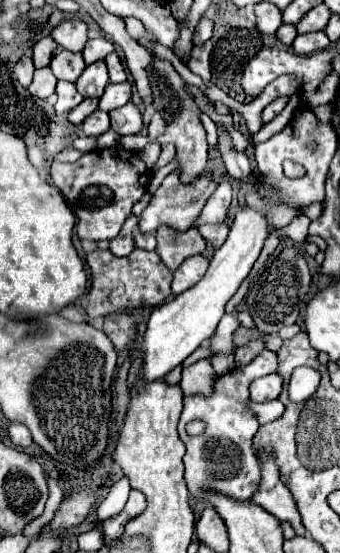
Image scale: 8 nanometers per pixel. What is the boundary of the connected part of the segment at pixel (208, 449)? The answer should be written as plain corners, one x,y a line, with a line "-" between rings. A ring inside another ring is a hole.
264,349
250,362
250,365
238,367
232,373
218,377
212,397
194,395
184,399
184,411
178,423
178,433
182,433
182,441
186,445
186,455
184,455
186,483
188,483
188,491
194,497
202,499
204,489
214,489
234,499
250,499
258,491
262,471
252,449
252,437
258,431
258,421
252,415
252,411
246,409
244,403
248,401
248,385
254,379
276,371
278,371
277,354
-
194,419
202,419
208,425
200,437
188,437
184,431
186,423

